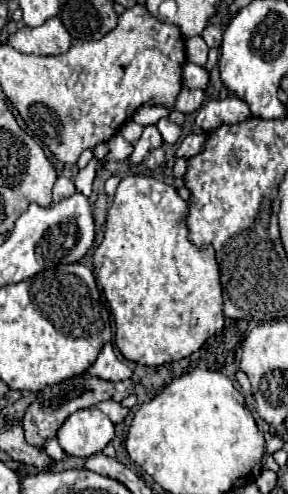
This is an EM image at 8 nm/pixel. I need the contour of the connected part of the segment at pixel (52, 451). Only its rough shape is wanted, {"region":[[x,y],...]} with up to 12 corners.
{"region":[[58,439],[48,441],[44,447],[52,461],[62,461],[66,457]]}

